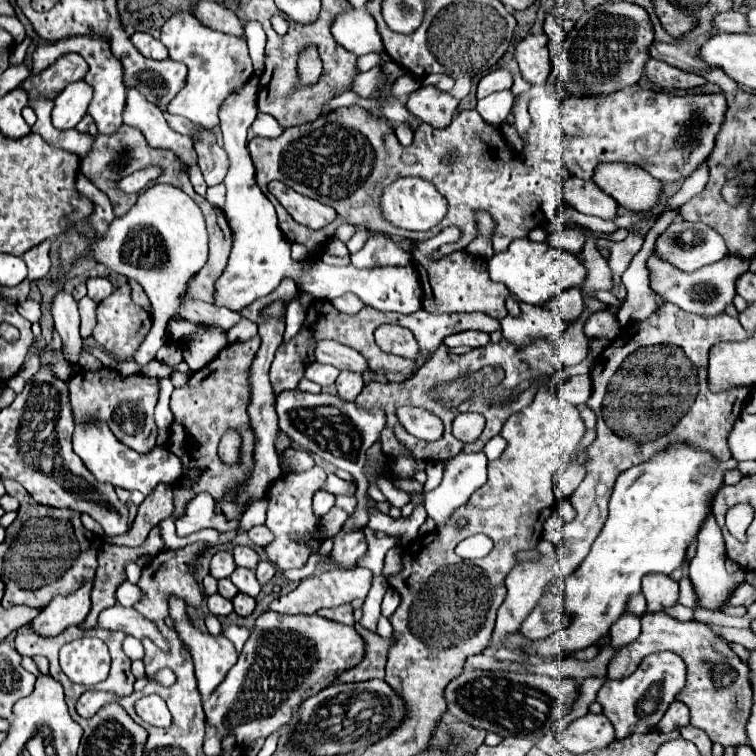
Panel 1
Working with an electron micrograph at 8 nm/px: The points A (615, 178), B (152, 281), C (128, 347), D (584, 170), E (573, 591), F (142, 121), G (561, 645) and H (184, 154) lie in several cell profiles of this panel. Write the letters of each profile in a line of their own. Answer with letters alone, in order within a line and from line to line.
A
B
C
D
E G
F H

